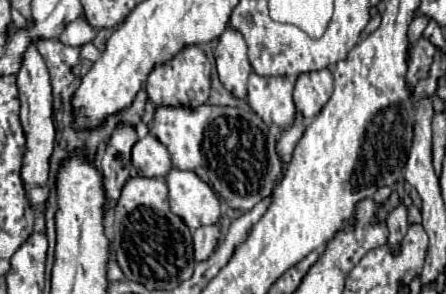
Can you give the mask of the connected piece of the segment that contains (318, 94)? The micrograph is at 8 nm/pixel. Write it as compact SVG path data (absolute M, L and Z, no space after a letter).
M328 69L300 75L294 85L296 109L306 119L314 119L328 103L332 91L334 91L334 85L332 85L332 75Z

